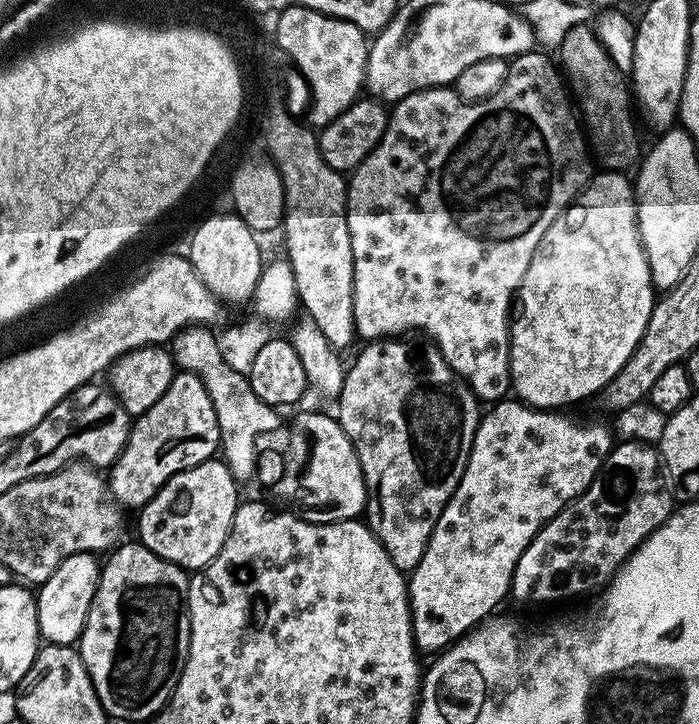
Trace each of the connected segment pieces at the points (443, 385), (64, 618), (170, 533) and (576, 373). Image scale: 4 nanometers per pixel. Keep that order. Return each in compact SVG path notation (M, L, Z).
M385 338L383 340L373 340L363 345L360 357L345 371L342 394L338 401L338 419L342 430L350 438L354 450L360 459L364 481L368 487L368 507L366 509L366 523L371 528L372 533L380 539L380 544L386 550L386 554L398 566L401 572L411 573L413 568L418 566L422 554L428 548L428 539L432 536L434 526L442 514L442 510L447 506L448 500L454 494L454 490L460 485L462 474L468 465L468 459L472 453L472 443L476 428L480 424L482 415L481 401L477 400L471 388L456 375L456 371L442 358L442 354L436 349L435 343L415 344L412 338Z
M91 552L74 554L50 574L45 584L39 585L36 597L36 617L40 635L48 644L75 645L84 633L84 623L100 581L102 564Z
M220 458L174 474L160 487L158 494L154 494L149 504L139 509L139 543L182 569L204 568L222 550L230 534L238 507L236 488L238 481Z
M611 170L601 171L591 177L590 183L578 197L578 202L573 202L564 209L564 212L551 226L542 234L542 242L538 242L538 250L534 250L534 258L530 258L530 266L520 283L518 293L518 311L510 324L510 343L508 353L510 354L510 366L512 367L511 391L523 403L530 404L534 408L545 410L564 410L567 404L576 404L579 400L584 400L587 396L603 393L608 383L614 379L626 366L626 362L636 352L640 344L642 334L650 322L652 307L658 299L657 289L652 282L650 266L644 253L644 248L640 245L640 231L636 225L636 193L631 179L627 180L624 172L614 172Z

